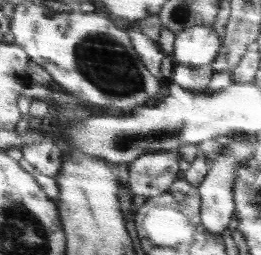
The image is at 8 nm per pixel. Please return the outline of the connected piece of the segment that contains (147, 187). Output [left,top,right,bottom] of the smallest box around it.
[128,150,182,196]

